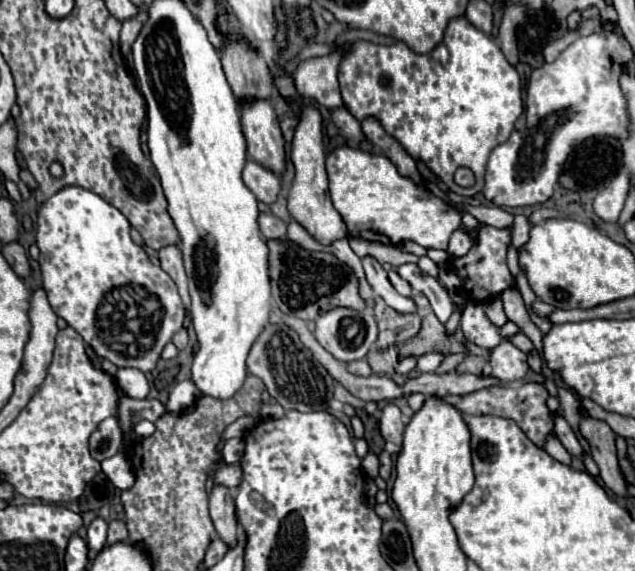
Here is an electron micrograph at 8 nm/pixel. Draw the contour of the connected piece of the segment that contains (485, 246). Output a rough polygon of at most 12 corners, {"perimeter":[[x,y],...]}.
{"perimeter":[[481,226],[449,266],[467,300],[487,302],[515,284],[511,228]]}

